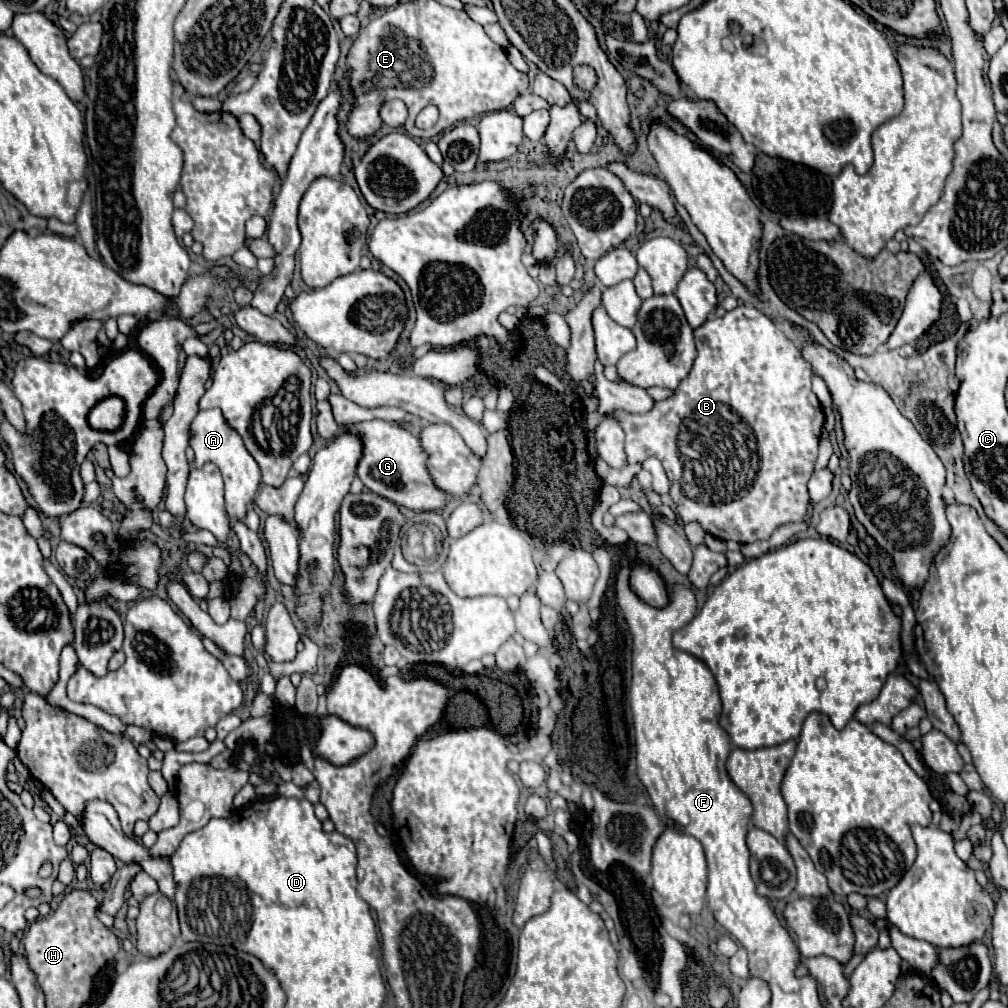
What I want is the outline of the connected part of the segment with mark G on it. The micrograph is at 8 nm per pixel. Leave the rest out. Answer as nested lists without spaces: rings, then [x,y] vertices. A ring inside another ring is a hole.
[[[329,400],[317,402],[315,408],[317,408],[317,432],[323,440],[335,440],[335,436],[339,436],[341,432],[351,432],[351,434],[361,436],[363,456],[357,464],[357,476],[361,478],[361,482],[367,488],[389,498],[391,502],[395,502],[399,506],[407,506],[415,512],[439,510],[447,504],[449,496],[445,492],[437,490],[433,480],[427,474],[427,468],[425,468],[427,454],[423,452],[417,436],[409,434],[407,430],[403,430],[397,424],[387,422],[387,420],[369,420],[369,422],[357,422],[357,424],[341,426],[333,418]]]

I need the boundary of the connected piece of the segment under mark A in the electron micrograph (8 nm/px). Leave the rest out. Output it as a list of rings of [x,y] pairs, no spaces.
[[[199,410],[195,420],[191,422],[189,432],[191,432],[189,446],[195,452],[193,466],[201,468],[207,462],[213,462],[219,466],[223,480],[225,480],[225,502],[227,502],[229,518],[243,520],[247,506],[253,502],[255,492],[257,492],[259,482],[261,482],[259,466],[257,466],[255,458],[247,452],[243,438],[239,436],[239,432],[235,432],[235,428],[231,428],[227,424],[227,420],[223,420],[223,412],[219,412],[219,410]]]

